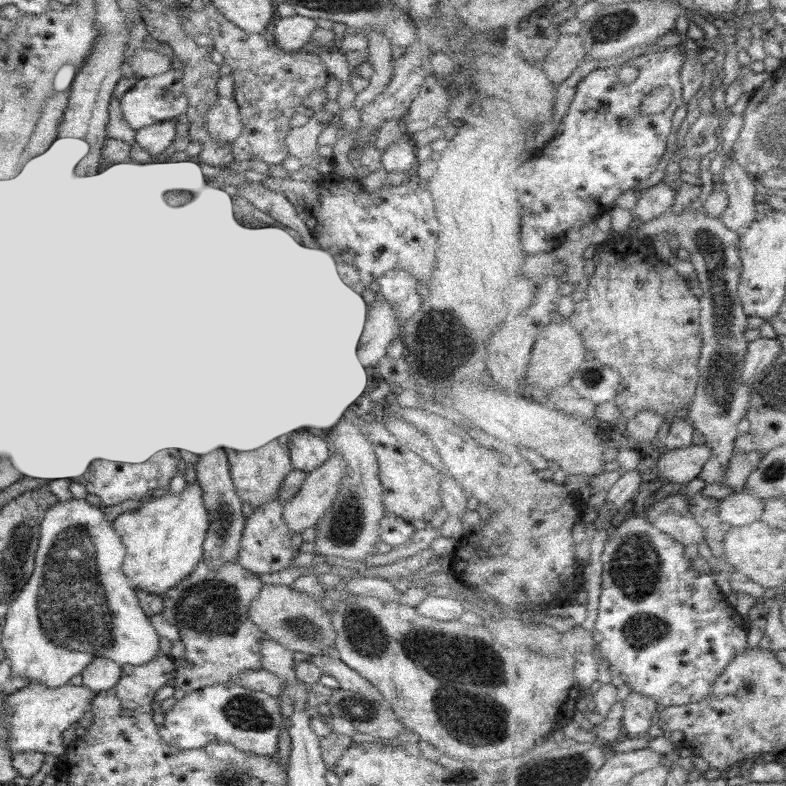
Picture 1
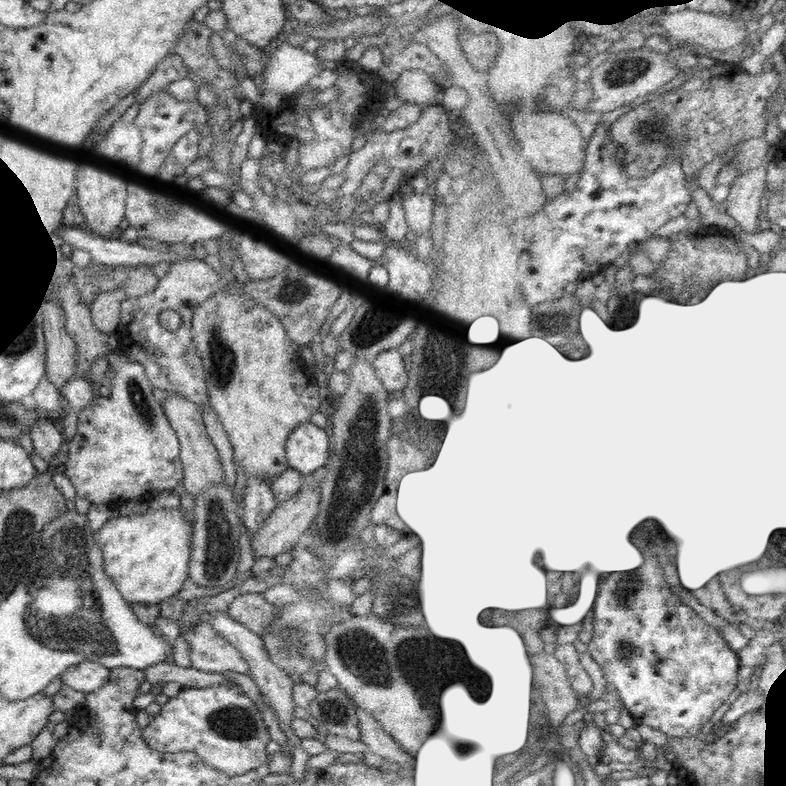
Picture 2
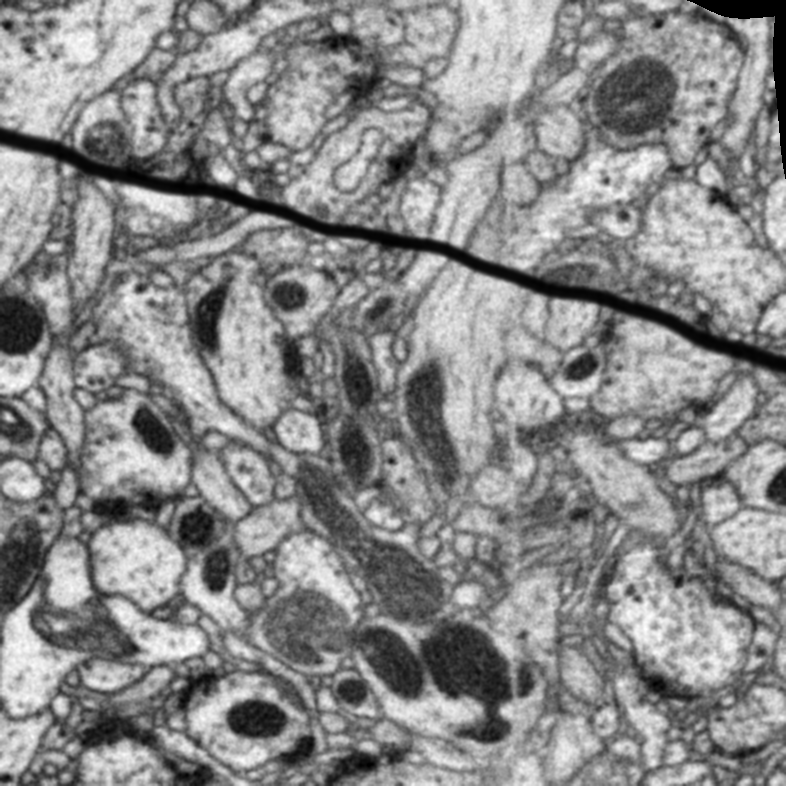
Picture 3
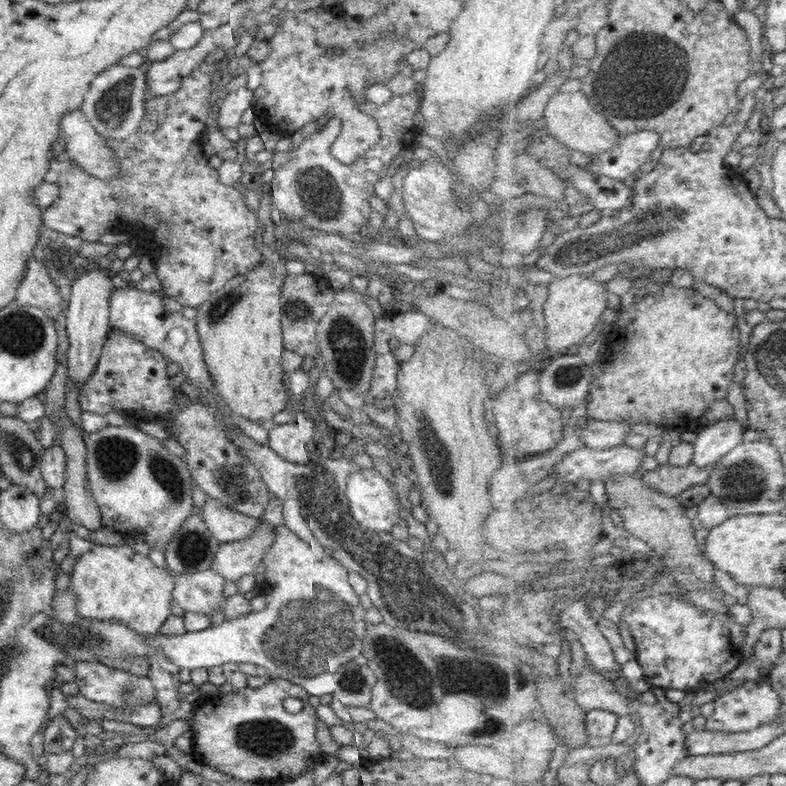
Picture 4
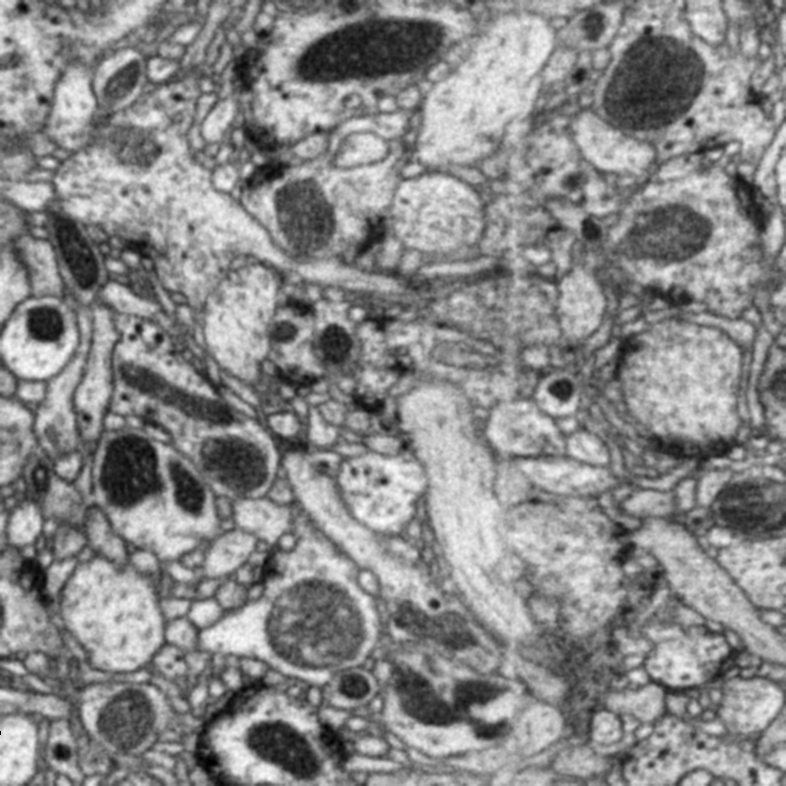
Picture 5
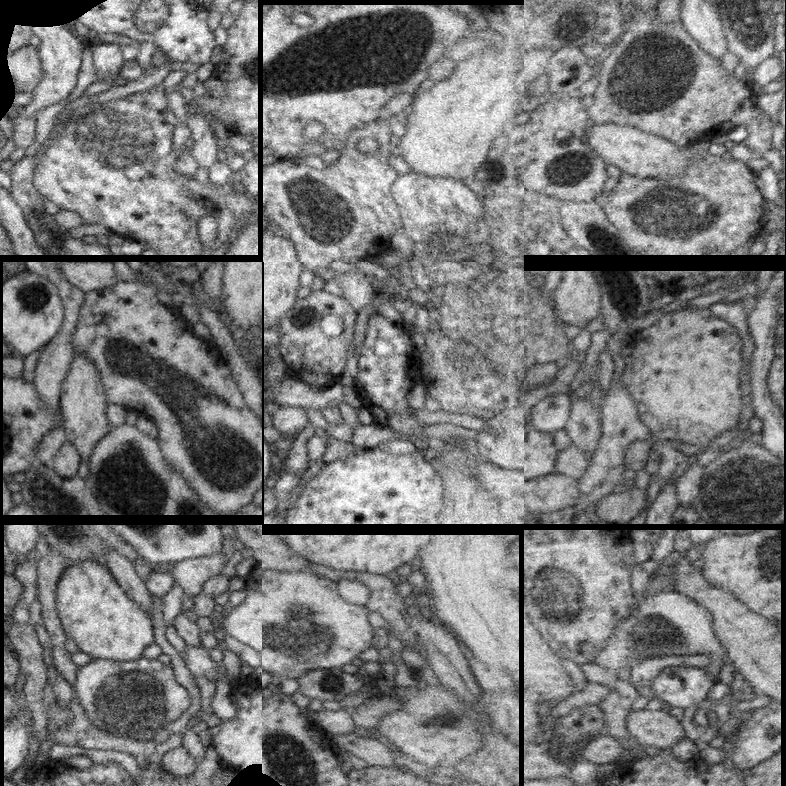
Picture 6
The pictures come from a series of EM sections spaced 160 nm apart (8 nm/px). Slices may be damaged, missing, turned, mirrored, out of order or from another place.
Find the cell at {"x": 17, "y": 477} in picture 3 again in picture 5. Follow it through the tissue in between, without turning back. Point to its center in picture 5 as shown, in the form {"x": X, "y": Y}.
{"x": 24, "y": 523}

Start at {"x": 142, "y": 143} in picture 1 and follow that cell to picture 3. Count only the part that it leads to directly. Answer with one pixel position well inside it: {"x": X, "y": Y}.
{"x": 220, "y": 52}

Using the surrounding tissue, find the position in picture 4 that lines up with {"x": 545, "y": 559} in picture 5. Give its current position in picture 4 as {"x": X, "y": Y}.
{"x": 546, "y": 558}

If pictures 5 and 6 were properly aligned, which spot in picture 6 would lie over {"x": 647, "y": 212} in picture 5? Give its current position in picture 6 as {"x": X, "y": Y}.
{"x": 645, "y": 197}

